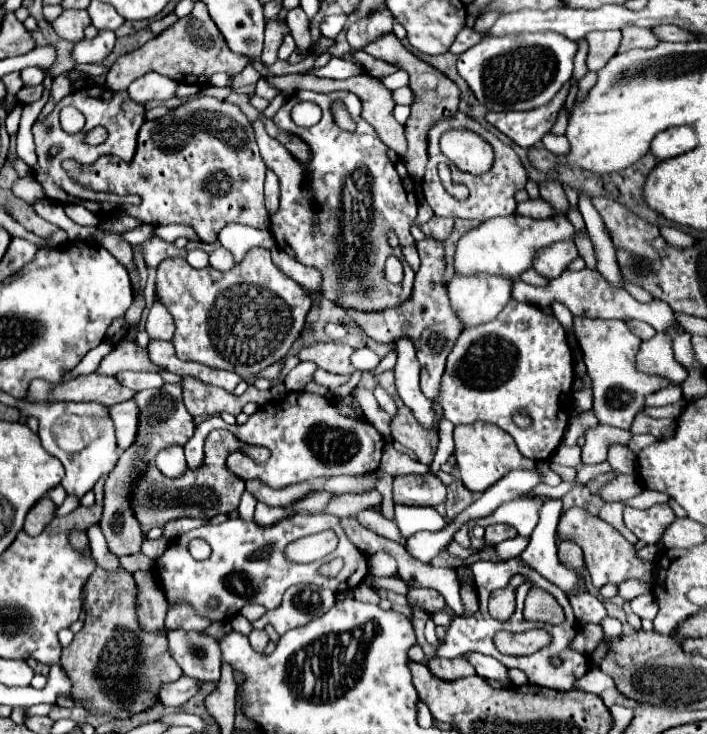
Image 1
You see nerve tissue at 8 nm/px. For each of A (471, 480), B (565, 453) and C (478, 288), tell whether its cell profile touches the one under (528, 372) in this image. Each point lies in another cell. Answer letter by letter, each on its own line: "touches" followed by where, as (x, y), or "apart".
A: touches (505, 431)
B: touches (554, 450)
C: touches (488, 321)

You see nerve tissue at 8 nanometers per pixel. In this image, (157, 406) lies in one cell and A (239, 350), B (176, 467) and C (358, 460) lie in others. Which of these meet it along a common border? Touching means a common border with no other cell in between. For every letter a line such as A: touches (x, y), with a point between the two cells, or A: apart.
A: apart
B: touches (164, 449)
C: touches (191, 436)

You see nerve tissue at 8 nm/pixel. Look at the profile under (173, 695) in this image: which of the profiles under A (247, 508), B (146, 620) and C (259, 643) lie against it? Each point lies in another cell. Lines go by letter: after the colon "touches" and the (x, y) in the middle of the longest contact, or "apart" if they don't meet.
A: apart
B: apart
C: apart

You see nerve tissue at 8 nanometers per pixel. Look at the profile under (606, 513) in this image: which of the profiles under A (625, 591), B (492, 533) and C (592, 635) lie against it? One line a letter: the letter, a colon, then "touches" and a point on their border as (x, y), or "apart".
A: apart
B: apart
C: apart

